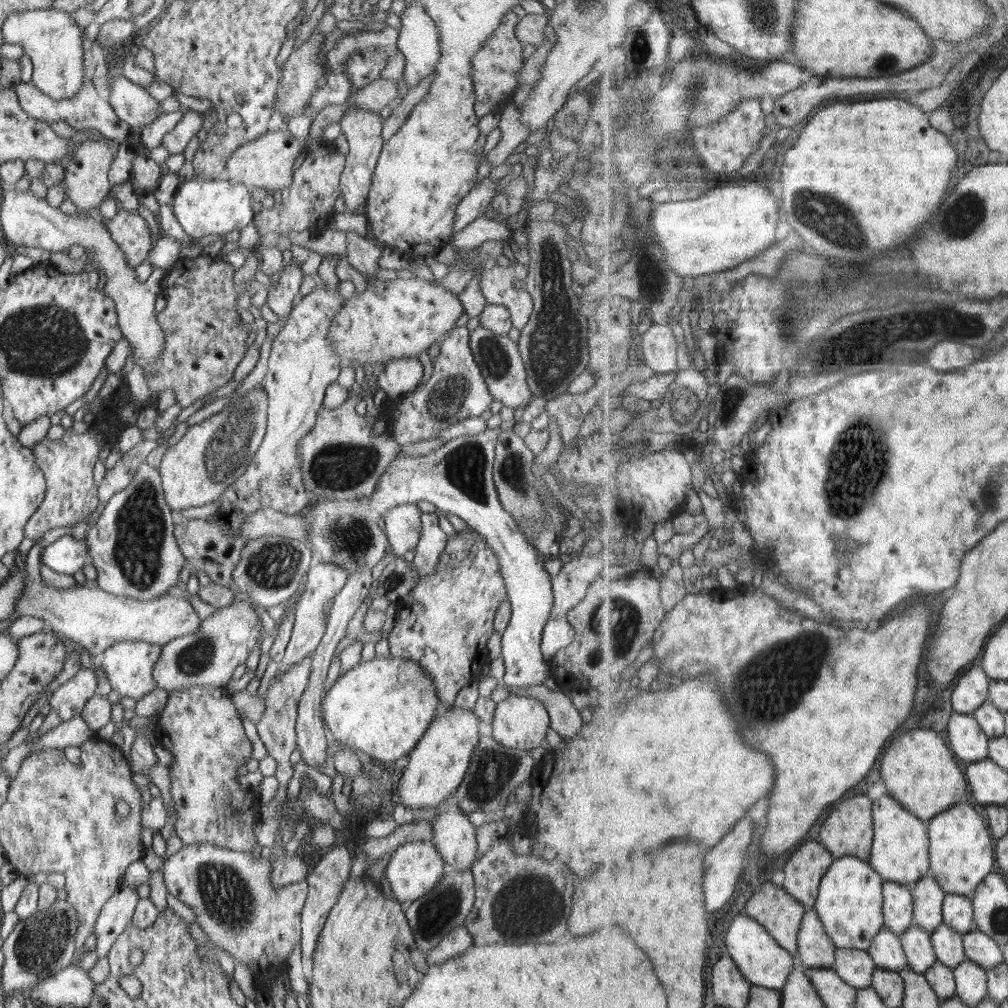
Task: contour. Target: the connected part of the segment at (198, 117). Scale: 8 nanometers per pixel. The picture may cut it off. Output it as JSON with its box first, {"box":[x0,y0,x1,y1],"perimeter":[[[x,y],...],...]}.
{"box":[163,111,203,155],"perimeter":[[[188,111],[178,124],[163,138],[163,144],[170,155],[180,154],[188,146],[188,142],[200,132],[203,113]]]}

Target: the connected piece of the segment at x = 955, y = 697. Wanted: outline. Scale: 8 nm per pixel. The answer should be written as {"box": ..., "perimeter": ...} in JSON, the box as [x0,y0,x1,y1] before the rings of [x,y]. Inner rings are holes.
{"box":[952,664,994,714],"perimeter":[[[982,664],[973,665],[952,688],[952,706],[956,706],[958,713],[975,714],[991,700],[994,682]]]}

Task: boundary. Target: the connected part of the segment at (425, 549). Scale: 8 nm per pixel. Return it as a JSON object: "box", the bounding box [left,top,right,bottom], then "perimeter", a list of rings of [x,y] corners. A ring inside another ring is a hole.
{"box":[413,507,448,576],"perimeter":[[[426,507],[421,516],[419,543],[415,547],[413,568],[420,576],[428,576],[434,572],[440,555],[444,552],[448,537],[438,526],[437,511]]]}

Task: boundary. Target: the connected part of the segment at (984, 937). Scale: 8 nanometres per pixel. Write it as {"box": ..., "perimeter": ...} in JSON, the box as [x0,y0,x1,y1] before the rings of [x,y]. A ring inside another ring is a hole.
{"box":[965,930,1007,969],"perimeter":[[[982,930],[965,933],[965,945],[970,959],[987,969],[1007,963],[1003,945]]]}

